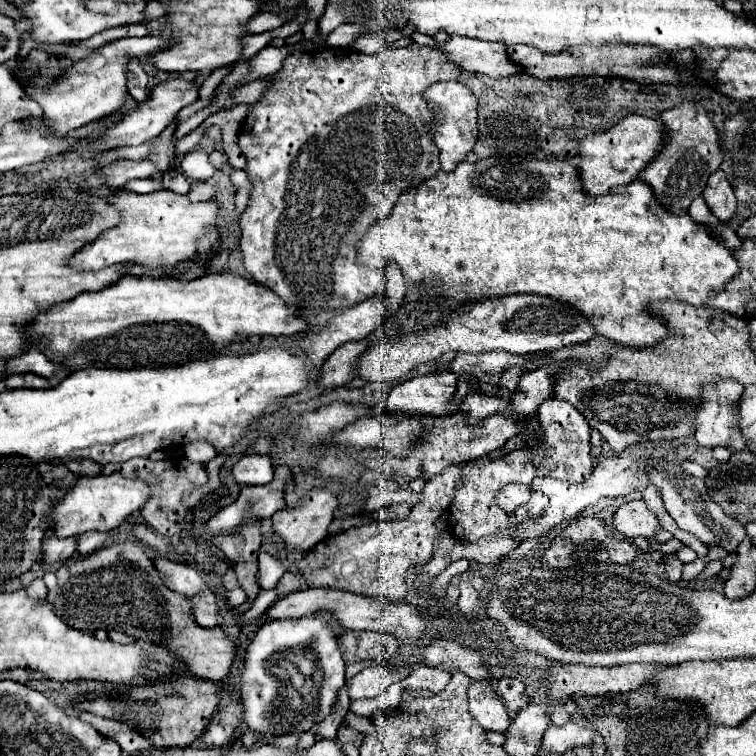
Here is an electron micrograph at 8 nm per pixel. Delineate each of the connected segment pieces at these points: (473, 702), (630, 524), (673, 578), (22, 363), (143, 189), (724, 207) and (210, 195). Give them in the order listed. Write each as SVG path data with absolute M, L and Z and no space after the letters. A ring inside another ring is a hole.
M488 678L474 680L468 686L468 710L484 730L506 732L512 722L504 702L498 698Z
M632 500L614 512L612 528L630 540L636 536L648 538L656 534L658 518L652 512L648 512L642 500Z
M670 554L668 560L666 560L666 580L670 582L678 582L680 580L680 574L682 574L682 562L678 560L676 554Z
M30 348L22 354L18 354L18 358L10 358L10 362L6 362L4 372L10 374L26 374L26 372L34 372L38 376L44 378L52 378L56 366L36 348Z
M130 180L124 186L128 192L136 192L136 194L150 194L154 190L162 190L162 182L156 180Z
M716 170L708 178L708 186L704 190L704 200L720 222L728 222L732 218L732 214L736 210L736 196L734 196L734 188L730 186L730 182L726 180L722 170Z
M192 182L190 192L186 194L192 202L204 202L204 200L214 200L214 188L208 182Z

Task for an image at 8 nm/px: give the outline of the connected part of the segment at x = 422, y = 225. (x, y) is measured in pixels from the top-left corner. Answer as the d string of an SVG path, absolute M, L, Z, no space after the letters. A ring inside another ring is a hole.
M484 158L484 160L476 160L476 162L460 162L456 166L456 170L450 174L440 170L434 178L424 180L414 188L408 188L398 198L392 212L386 218L378 220L374 226L370 226L370 230L366 232L366 236L360 242L358 252L360 252L358 262L362 262L364 266L374 266L374 270L384 270L388 266L388 262L396 262L410 286L422 284L420 290L434 292L436 296L444 296L444 298L450 298L454 302L476 302L480 298L494 298L494 296L498 298L498 296L506 296L506 294L540 294L540 296L560 300L560 302L576 308L582 316L586 316L586 320L590 322L590 326L594 328L596 334L600 334L608 340L614 340L618 344L624 344L624 346L654 346L654 340L664 340L670 334L670 330L662 322L654 320L648 314L648 310L646 310L648 302L660 300L660 298L674 298L674 300L690 302L694 306L702 306L704 300L710 298L710 294L720 292L728 284L728 280L732 280L740 270L730 248L716 242L710 236L710 232L704 226L696 224L688 214L676 216L676 214L670 214L660 204L656 204L654 194L650 192L650 186L646 186L644 182L634 180L628 186L614 188L606 196L588 198L582 192L578 172L566 160L510 162L510 160L502 160L502 158Z

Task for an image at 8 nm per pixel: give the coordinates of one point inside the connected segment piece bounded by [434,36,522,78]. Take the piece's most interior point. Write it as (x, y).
(489, 58)

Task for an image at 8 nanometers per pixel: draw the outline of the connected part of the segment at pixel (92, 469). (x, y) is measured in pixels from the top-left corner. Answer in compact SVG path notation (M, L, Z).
M66 460L66 462L68 462L68 468L74 474L80 474L80 476L98 476L98 474L102 474L102 464L98 464L94 460Z

